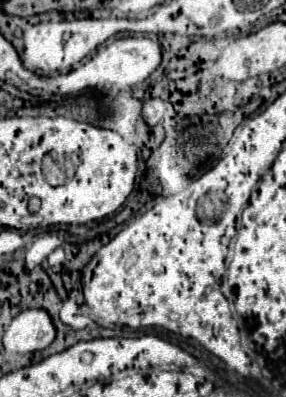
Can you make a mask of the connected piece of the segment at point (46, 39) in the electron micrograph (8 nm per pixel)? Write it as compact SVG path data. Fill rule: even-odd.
M80 19L80 21L46 21L38 25L30 25L24 31L24 57L28 65L42 71L60 71L80 63L98 45L112 37L112 33L124 31L124 21L114 19Z

